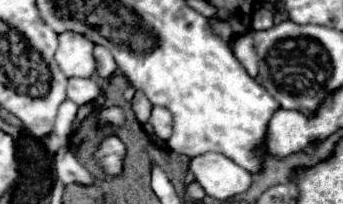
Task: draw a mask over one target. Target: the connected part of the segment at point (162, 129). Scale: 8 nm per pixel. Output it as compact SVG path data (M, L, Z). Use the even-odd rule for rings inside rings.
M154 106L152 108L152 116L150 116L150 124L154 126L154 134L160 140L168 140L172 134L172 114L162 108L162 106Z

